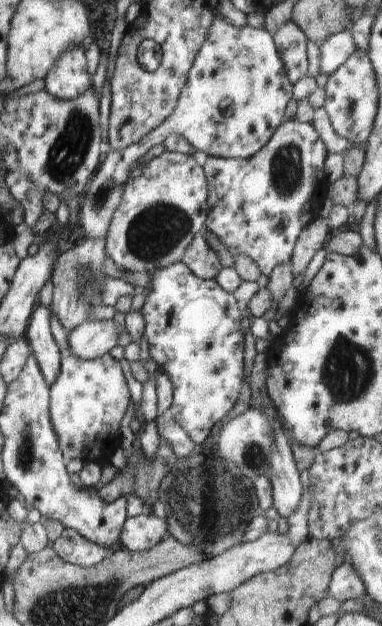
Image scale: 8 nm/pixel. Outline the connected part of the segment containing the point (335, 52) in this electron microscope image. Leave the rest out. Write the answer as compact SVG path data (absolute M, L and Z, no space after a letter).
M349 29L330 35L320 45L320 74L329 75L334 72L355 50L355 43Z

